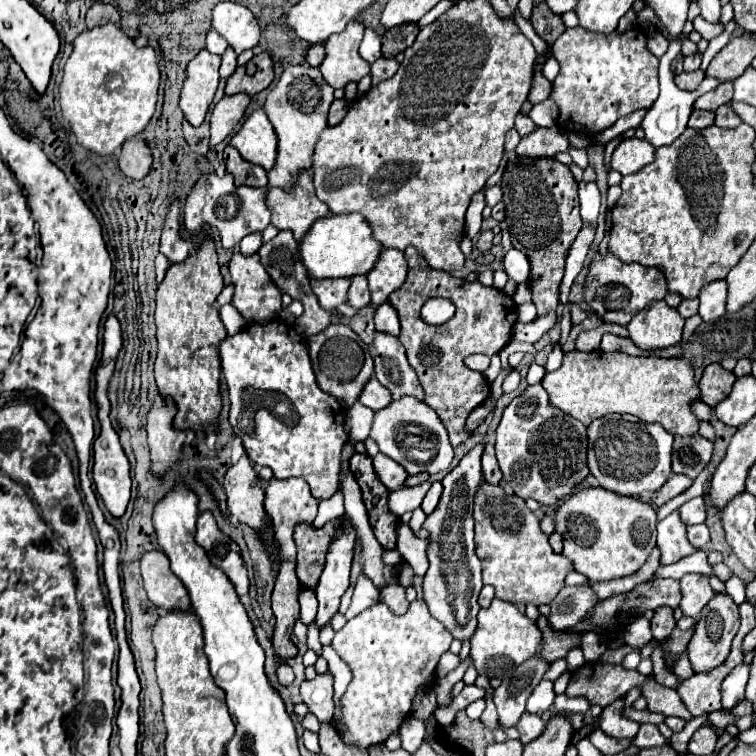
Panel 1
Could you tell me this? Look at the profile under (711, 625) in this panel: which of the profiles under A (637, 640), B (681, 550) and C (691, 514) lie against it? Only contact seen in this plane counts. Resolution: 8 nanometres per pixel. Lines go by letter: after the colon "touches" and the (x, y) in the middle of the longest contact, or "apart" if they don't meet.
A: apart
B: apart
C: apart

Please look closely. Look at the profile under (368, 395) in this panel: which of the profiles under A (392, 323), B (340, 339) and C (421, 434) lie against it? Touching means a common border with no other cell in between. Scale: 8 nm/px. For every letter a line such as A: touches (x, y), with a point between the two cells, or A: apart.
A: apart
B: touches (363, 387)
C: touches (383, 407)

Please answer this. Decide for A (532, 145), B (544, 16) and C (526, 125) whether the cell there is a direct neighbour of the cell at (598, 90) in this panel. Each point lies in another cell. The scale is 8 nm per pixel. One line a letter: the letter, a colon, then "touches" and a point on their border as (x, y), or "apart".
A: touches (561, 129)
B: touches (558, 36)
C: apart

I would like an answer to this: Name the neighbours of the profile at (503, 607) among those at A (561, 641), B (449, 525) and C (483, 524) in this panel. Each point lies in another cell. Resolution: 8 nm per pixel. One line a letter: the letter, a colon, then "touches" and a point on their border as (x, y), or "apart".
A: touches (541, 638)
B: touches (476, 624)
C: touches (506, 601)

